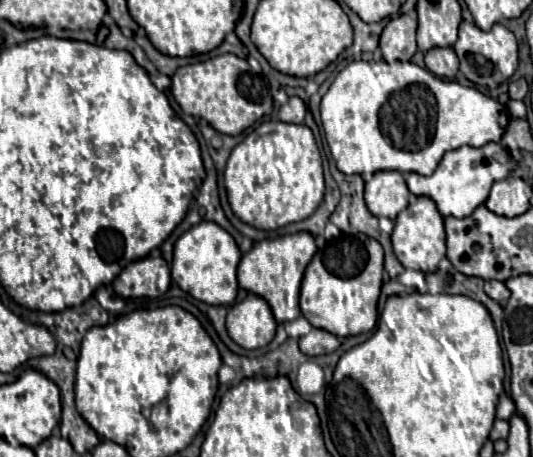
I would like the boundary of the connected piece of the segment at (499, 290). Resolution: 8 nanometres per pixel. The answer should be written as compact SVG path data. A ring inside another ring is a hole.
M487 280L485 282L485 294L489 294L489 298L493 298L495 302L499 302L501 306L509 300L509 290L507 290L507 286L503 284L503 282L499 282L499 280Z

